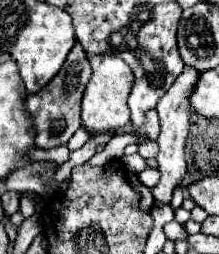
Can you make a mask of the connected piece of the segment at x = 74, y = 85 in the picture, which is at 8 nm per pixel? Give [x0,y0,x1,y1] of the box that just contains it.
[25,44,91,150]

